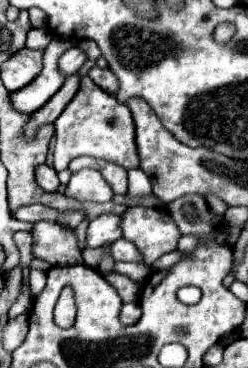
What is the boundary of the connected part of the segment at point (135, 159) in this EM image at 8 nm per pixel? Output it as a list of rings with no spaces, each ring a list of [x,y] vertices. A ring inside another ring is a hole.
[[[81,76],[81,84],[63,114],[55,120],[55,148],[53,168],[65,170],[77,156],[103,158],[111,164],[121,164],[125,170],[139,168],[139,154],[135,148],[135,124],[131,110],[119,104],[113,94],[99,88],[89,76]]]

